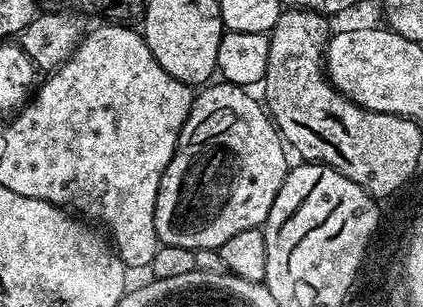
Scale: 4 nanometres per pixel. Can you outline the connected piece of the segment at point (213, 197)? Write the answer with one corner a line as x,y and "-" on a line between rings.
210,83
195,96
188,119
178,138
179,150
186,149
186,161
181,152
174,153
160,179
156,195
154,222
158,240
162,245
217,251
225,241
240,231
265,226
272,203
280,191
288,172
286,165
287,146
277,125
274,124
263,102
253,97
253,92
240,85

